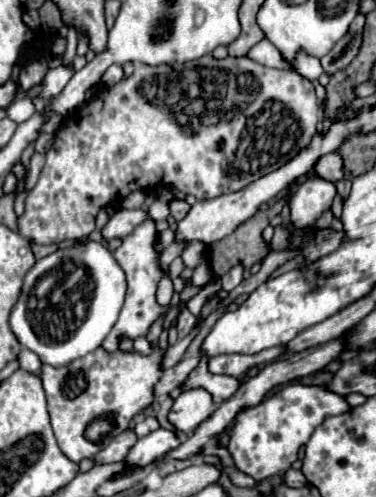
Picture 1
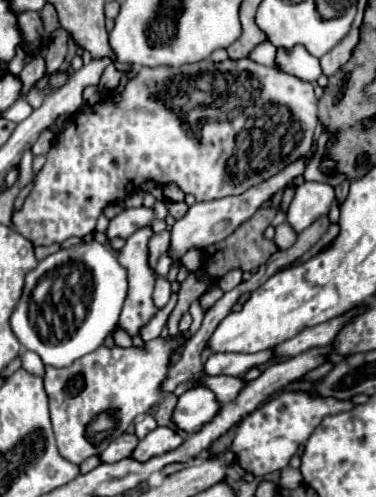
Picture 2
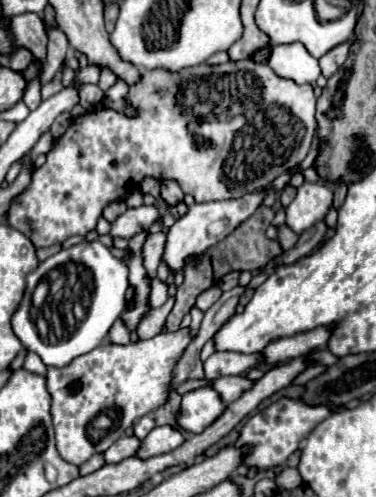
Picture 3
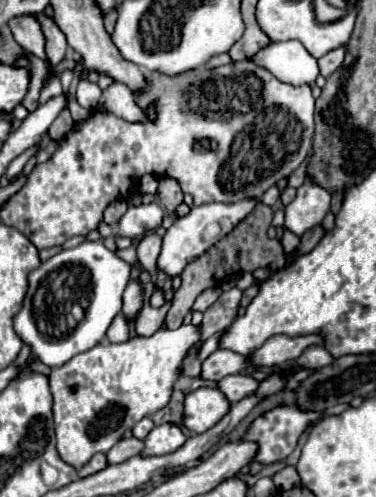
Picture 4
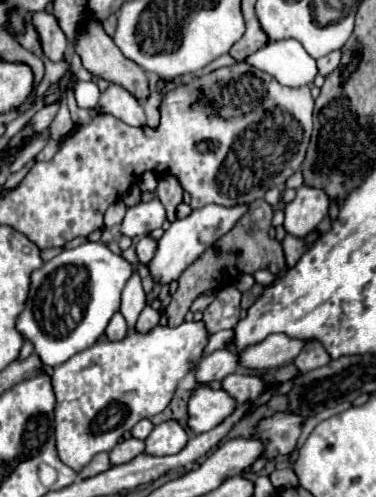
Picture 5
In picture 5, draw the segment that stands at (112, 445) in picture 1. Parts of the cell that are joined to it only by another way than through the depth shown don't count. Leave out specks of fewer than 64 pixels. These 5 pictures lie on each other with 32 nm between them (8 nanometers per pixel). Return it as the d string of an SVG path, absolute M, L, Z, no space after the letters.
M128 438L118 442L112 450L110 450L110 464L124 464L128 460L132 460L134 456L144 452L144 442L138 438Z

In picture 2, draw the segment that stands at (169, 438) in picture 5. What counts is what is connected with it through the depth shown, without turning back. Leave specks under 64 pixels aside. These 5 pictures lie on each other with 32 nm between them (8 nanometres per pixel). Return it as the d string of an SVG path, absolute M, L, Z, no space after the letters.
M156 428L138 442L138 446L134 448L130 458L136 462L148 462L154 456L162 456L162 454L178 448L180 444L182 444L182 438L178 436L178 432L174 432L170 428Z

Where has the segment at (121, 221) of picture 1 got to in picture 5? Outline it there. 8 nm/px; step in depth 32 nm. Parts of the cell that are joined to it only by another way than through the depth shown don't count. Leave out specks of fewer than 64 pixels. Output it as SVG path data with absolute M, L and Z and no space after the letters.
M158 198L150 200L150 202L140 202L132 208L128 208L122 224L120 224L120 232L122 236L128 238L136 238L136 236L144 236L156 228L160 228L166 220L166 212L164 206L160 204Z

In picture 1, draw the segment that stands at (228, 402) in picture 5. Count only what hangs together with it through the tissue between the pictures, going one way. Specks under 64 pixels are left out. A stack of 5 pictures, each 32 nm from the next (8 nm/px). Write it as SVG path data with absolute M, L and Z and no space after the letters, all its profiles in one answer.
M202 388L188 390L174 400L168 412L168 422L176 430L192 434L198 428L198 424L212 414L212 410L214 410L214 404L208 392L204 392Z

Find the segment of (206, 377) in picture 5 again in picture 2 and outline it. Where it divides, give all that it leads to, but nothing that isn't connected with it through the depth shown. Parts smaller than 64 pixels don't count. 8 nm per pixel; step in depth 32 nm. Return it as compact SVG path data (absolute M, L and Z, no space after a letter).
M262 350L256 354L216 354L210 356L204 370L210 376L228 374L228 376L244 376L252 366L262 366L272 362L274 350Z

